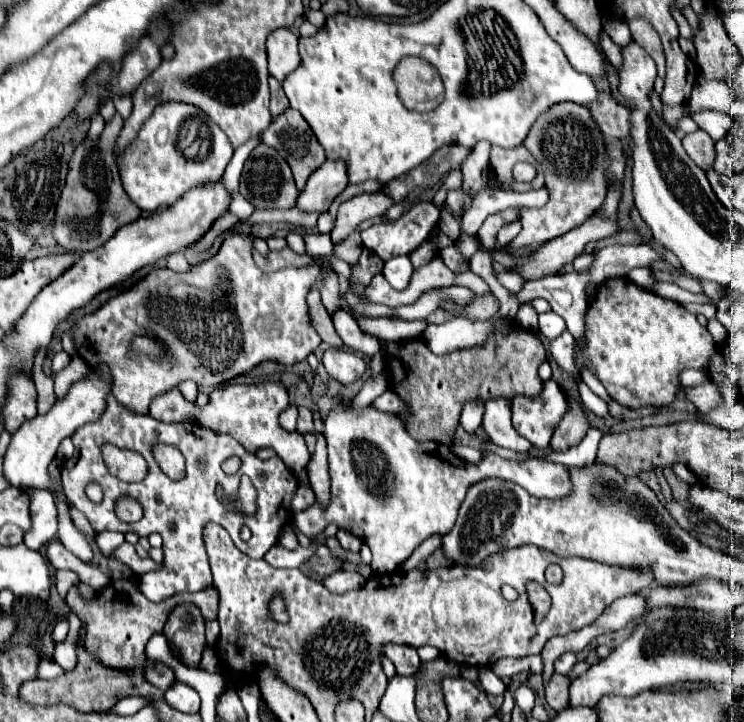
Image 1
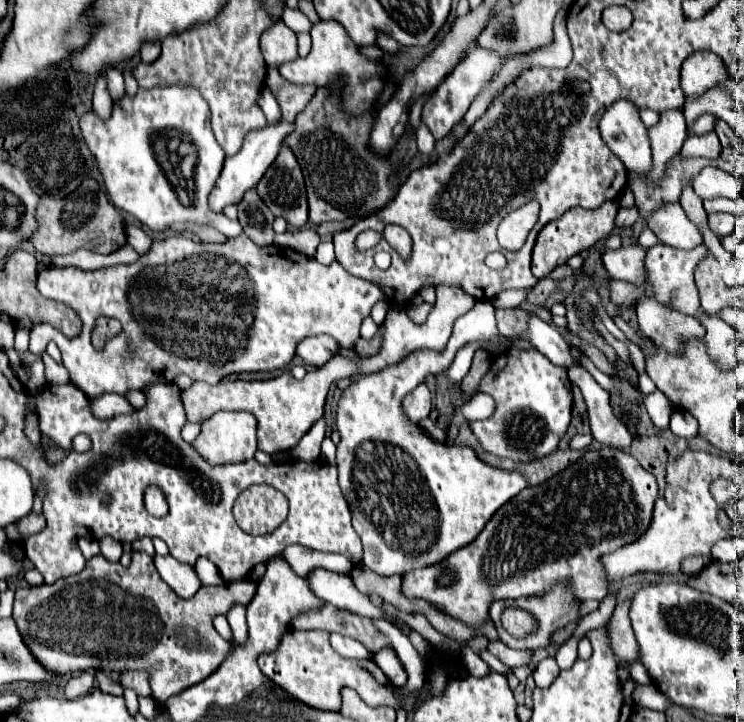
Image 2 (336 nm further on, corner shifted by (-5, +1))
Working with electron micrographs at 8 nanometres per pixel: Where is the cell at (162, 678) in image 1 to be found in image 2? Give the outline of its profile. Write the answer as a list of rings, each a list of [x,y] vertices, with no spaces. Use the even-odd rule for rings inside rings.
[[[134,551],[132,553],[132,563],[130,567],[122,567],[120,563],[112,563],[108,561],[104,555],[94,555],[86,569],[78,575],[72,575],[72,577],[66,577],[66,579],[58,579],[56,583],[52,585],[40,585],[40,587],[22,587],[22,589],[16,589],[16,597],[14,597],[14,621],[18,623],[18,631],[22,633],[22,639],[26,641],[26,647],[30,649],[30,653],[34,653],[34,657],[38,657],[38,663],[48,671],[48,673],[72,673],[72,671],[84,671],[84,669],[100,669],[104,673],[120,673],[124,669],[144,669],[150,673],[150,685],[152,685],[152,691],[154,691],[154,699],[158,703],[164,703],[168,697],[200,683],[202,679],[206,679],[208,675],[212,675],[220,665],[222,661],[226,661],[226,657],[232,653],[232,647],[230,643],[226,643],[218,631],[214,629],[212,625],[212,619],[216,615],[224,615],[232,609],[232,605],[240,603],[240,605],[248,605],[252,599],[254,599],[254,593],[256,593],[256,581],[252,579],[240,579],[240,581],[232,581],[232,583],[222,583],[218,587],[200,587],[198,593],[190,599],[182,599],[178,597],[166,583],[164,579],[158,575],[154,563],[152,563],[152,557],[146,555],[146,553],[140,553],[140,551]]]

